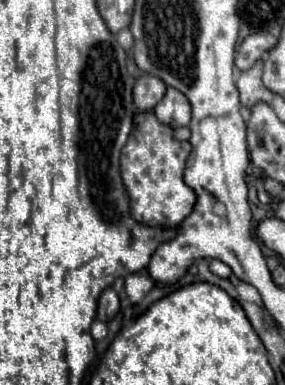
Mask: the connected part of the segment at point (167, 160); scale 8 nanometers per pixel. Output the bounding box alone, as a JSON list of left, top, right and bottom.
[121,112,195,226]

